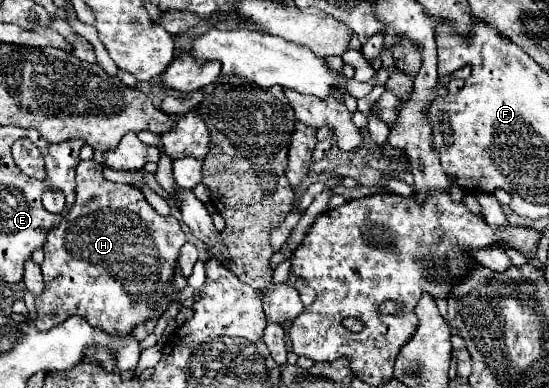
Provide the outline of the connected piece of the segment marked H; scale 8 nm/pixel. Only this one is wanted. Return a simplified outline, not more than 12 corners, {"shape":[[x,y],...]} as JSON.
{"shape":[[76,168],[48,232],[36,326],[126,334],[168,310],[186,234]]}

